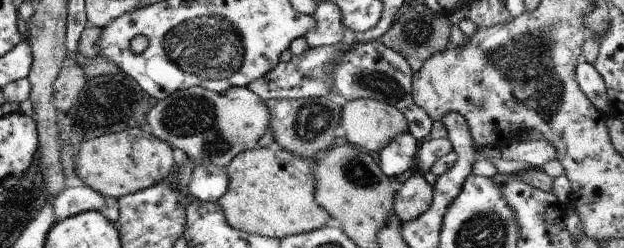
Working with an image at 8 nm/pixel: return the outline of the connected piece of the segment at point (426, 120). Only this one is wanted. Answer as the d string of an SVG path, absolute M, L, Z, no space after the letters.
M379 39L359 44L349 49L343 57L335 61L333 69L333 92L343 99L376 99L396 107L407 118L408 131L421 143L430 134L433 119L427 111L415 105L411 89L413 89L414 71L401 53L385 47Z

